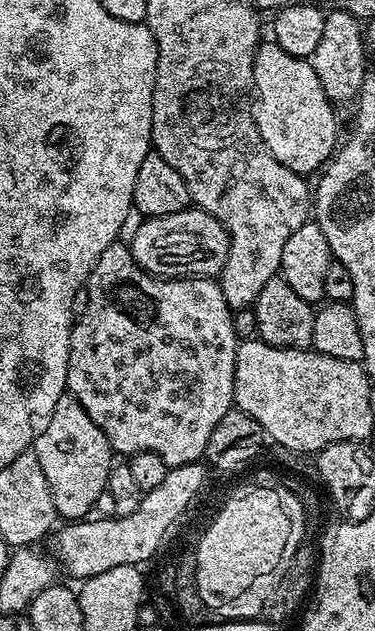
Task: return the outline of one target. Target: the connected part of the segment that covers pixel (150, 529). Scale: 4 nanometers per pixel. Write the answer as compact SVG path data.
M202 462L170 468L165 481L161 481L157 489L146 492L141 505L137 505L137 509L133 509L129 517L84 517L78 521L64 522L64 527L60 526L53 535L54 558L57 563L59 558L58 566L63 566L76 581L82 581L97 573L105 573L105 569L113 569L117 565L143 565L146 559L154 557L167 530L186 513L187 506L198 497L199 490L207 479L206 470L208 468Z

